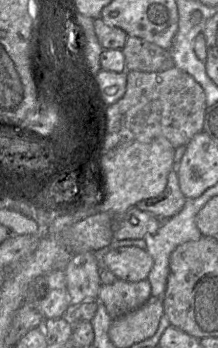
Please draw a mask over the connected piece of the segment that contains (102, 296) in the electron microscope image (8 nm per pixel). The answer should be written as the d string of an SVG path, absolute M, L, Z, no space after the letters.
M117 279L109 285L101 284L98 300L105 305L112 319L116 319L141 307L151 296L148 280L127 282Z

